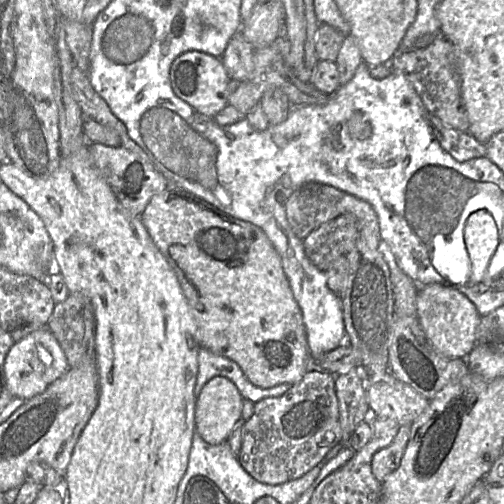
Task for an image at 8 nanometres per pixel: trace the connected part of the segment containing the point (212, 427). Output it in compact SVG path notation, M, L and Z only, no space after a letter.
M215 376L202 388L196 399L195 431L210 445L227 441L235 423L241 418L243 397L229 379Z

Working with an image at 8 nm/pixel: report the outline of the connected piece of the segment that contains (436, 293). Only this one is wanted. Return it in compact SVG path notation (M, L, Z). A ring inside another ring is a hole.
M447 284L419 286L417 313L427 340L439 354L448 358L467 358L475 346L475 336L482 316L464 294Z

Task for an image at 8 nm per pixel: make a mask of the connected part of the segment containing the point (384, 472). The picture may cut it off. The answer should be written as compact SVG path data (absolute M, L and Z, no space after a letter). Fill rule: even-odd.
M401 425L392 443L374 454L371 470L380 483L400 466L407 447L409 433L410 426Z

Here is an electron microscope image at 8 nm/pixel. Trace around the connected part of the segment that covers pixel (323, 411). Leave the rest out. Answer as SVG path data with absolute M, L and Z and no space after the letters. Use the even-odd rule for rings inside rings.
M310 367L302 379L279 397L254 403L252 416L242 429L238 460L256 481L279 485L301 478L342 442L336 376Z

